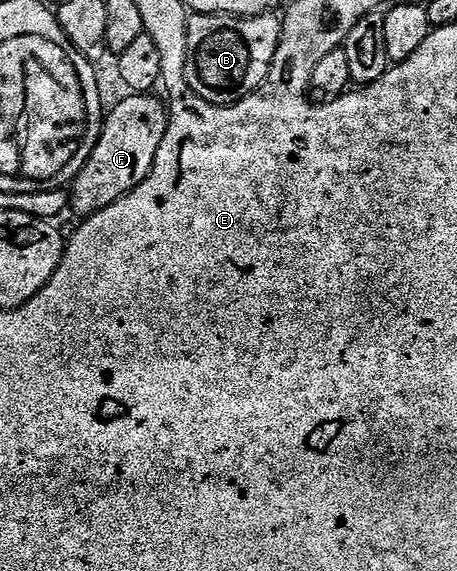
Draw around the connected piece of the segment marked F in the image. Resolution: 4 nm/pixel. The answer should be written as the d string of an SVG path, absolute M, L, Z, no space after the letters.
M129 94L113 109L108 109L101 126L101 136L91 158L74 178L69 203L77 218L94 216L99 210L107 210L119 198L138 188L149 176L155 162L155 154L163 147L170 113L156 100L153 94Z

